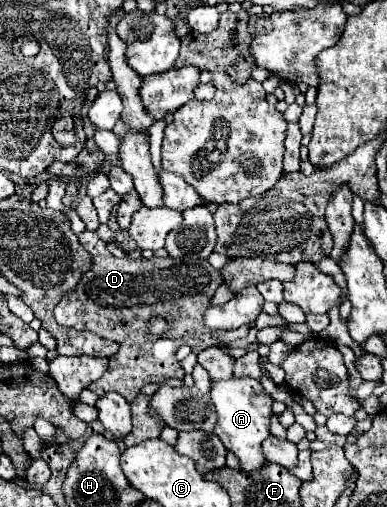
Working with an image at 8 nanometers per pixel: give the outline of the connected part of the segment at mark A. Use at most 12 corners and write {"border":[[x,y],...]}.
{"border":[[249,377],[213,381],[215,433],[241,471],[267,463],[273,399]]}

